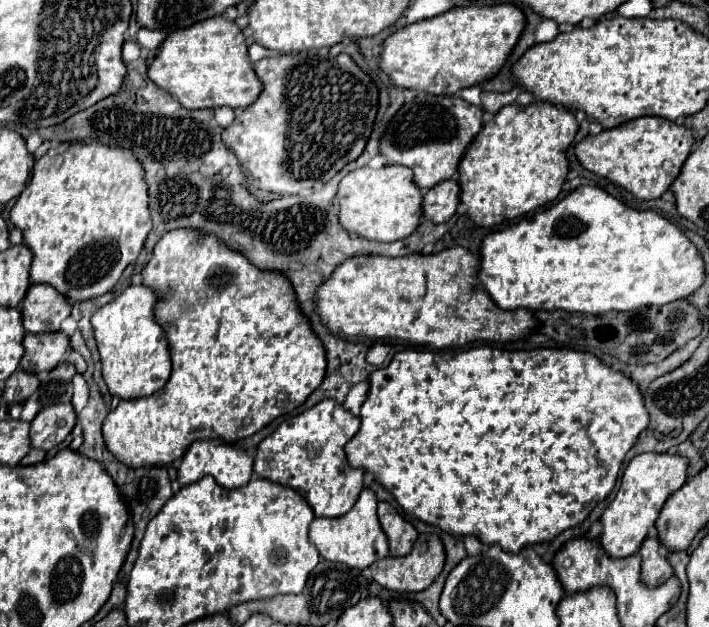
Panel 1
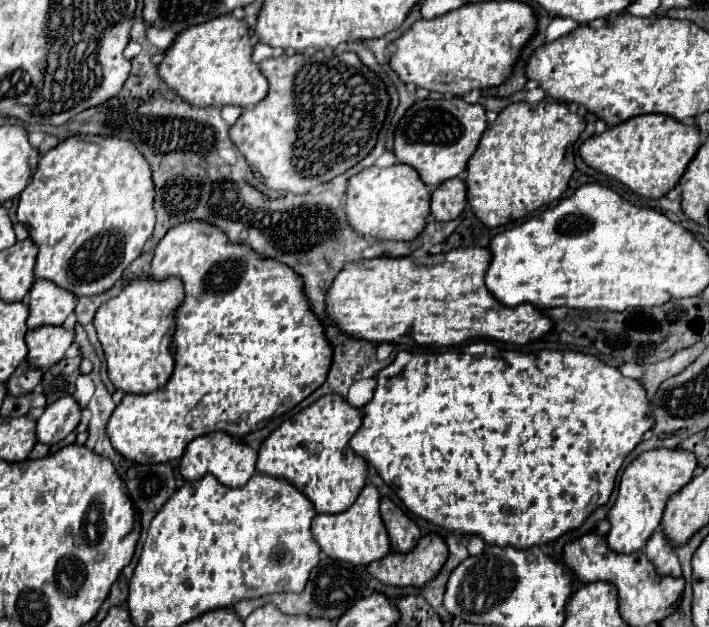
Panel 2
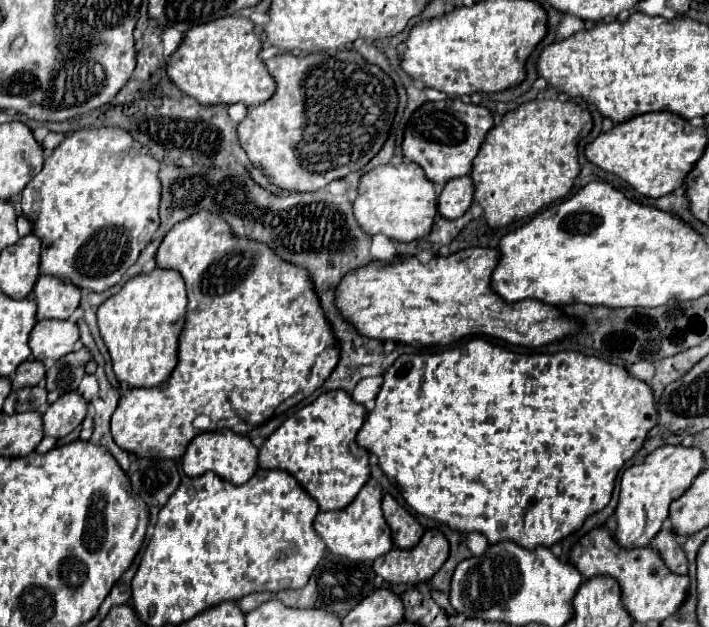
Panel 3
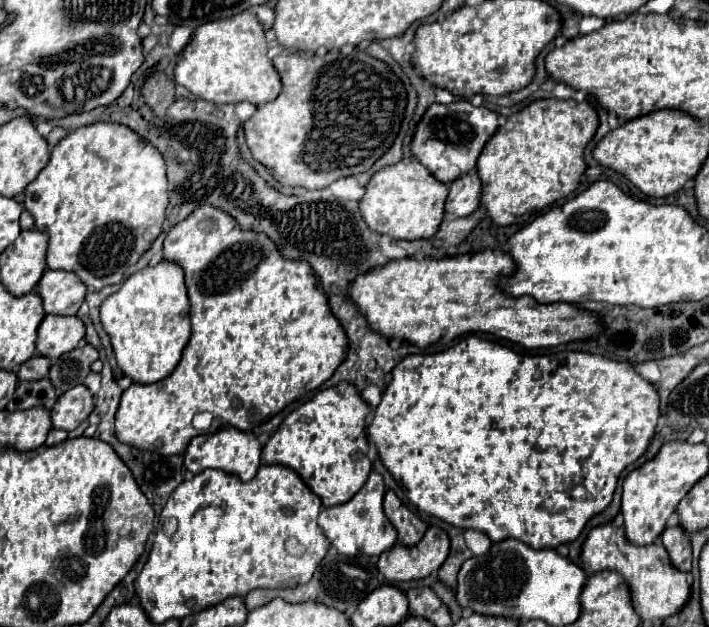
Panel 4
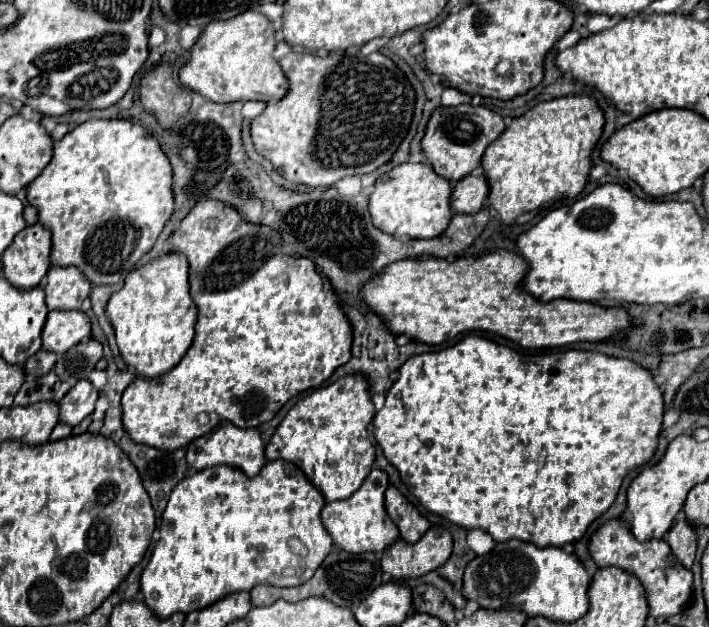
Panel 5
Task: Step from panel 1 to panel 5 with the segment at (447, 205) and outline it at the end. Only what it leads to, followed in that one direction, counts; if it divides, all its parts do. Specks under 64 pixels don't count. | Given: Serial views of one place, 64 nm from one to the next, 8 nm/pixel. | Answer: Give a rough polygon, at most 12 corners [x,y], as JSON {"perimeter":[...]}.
{"perimeter":[[482,174],[456,182],[450,208],[476,214],[488,196]]}

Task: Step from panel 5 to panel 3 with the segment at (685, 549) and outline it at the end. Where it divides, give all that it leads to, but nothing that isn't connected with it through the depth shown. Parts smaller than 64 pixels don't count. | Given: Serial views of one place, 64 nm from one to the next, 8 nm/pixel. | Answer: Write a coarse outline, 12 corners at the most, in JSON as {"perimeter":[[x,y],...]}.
{"perimeter":[[660,530],[652,548],[674,574],[688,572],[686,556],[672,530]]}

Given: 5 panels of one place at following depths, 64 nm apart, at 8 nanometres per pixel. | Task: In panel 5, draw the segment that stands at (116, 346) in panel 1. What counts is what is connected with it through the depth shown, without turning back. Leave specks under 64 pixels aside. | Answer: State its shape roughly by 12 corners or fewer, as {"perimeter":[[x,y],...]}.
{"perimeter":[[188,262],[132,270],[106,304],[140,378],[172,370],[194,338]]}

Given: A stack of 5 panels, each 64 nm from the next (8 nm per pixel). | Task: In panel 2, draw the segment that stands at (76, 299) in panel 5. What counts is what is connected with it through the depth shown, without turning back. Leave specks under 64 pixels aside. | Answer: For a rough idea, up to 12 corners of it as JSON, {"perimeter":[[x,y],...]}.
{"perimeter":[[48,280],[28,294],[28,328],[62,326],[76,298]]}

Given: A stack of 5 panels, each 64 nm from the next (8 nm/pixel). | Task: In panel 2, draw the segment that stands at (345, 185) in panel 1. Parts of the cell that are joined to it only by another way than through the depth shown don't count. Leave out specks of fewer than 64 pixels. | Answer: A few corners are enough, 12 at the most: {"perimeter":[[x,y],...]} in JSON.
{"perimeter":[[406,164],[348,180],[354,232],[414,240],[430,190]]}

